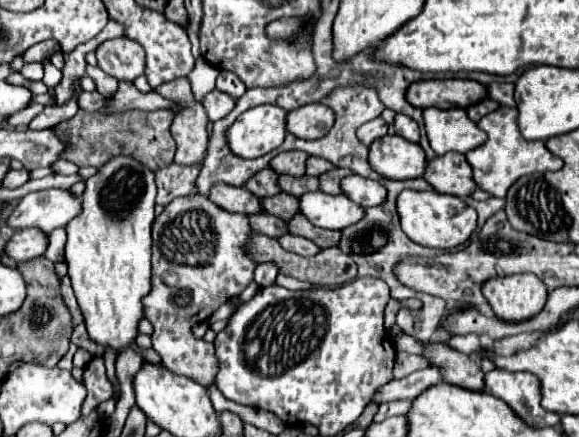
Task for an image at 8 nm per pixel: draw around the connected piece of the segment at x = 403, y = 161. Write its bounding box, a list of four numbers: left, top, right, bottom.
[370,135,426,179]

